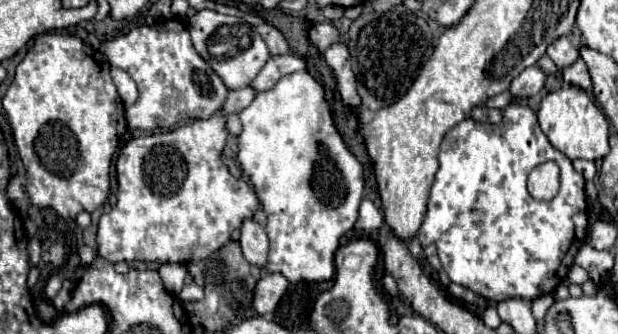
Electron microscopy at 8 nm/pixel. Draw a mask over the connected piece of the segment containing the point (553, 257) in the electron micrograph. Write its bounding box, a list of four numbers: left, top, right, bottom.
[417,103,587,303]

